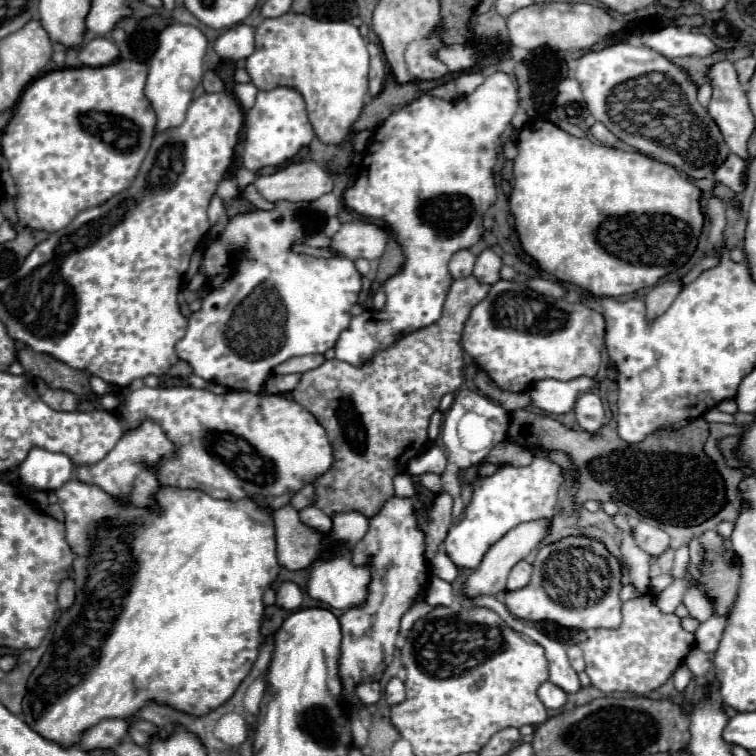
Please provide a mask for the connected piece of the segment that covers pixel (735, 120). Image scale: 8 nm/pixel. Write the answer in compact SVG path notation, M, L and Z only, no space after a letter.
M727 60L715 64L709 70L707 80L713 84L713 98L711 98L709 106L707 106L711 118L719 124L719 128L723 132L723 138L725 138L727 146L731 148L731 152L741 156L743 160L749 160L751 158L749 156L749 138L753 136L753 130L755 130L755 118L753 118L753 112L749 110L747 92L745 92L745 88L739 82L737 72L733 70L733 64L727 62Z

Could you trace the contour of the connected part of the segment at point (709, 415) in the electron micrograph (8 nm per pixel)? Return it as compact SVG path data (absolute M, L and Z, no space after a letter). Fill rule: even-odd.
M717 406L709 408L709 410L703 414L703 418L705 418L707 422L725 422L725 424L731 424L731 422L733 422L733 416L721 412Z

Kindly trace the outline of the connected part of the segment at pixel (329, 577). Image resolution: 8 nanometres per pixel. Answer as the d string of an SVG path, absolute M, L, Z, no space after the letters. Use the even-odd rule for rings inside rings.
M335 550L335 554L339 556L329 562L319 560L309 568L311 578L307 592L329 608L347 610L363 604L371 580L369 570L365 566L355 566L351 556L345 556L345 550Z

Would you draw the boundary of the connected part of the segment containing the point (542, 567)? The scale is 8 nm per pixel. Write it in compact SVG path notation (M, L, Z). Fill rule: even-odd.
M567 536L559 542L547 544L537 552L537 558L533 562L533 574L531 582L515 592L505 594L505 604L509 612L525 622L543 622L551 620L565 628L577 628L577 630L617 630L621 626L621 562L607 550L607 546L599 540L587 538L587 536Z

